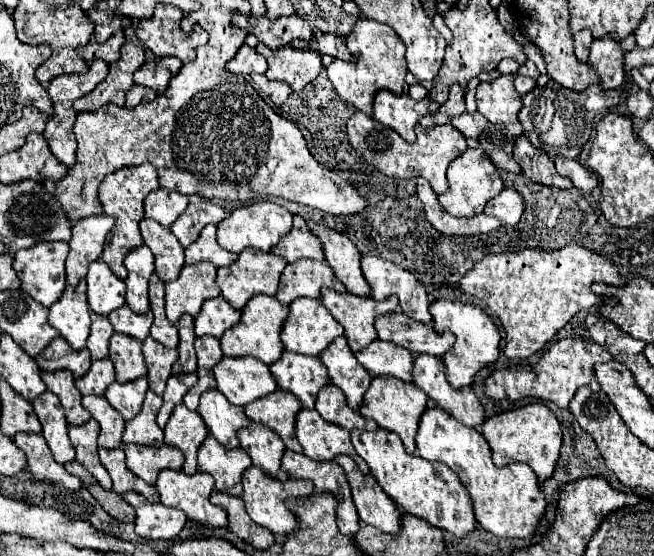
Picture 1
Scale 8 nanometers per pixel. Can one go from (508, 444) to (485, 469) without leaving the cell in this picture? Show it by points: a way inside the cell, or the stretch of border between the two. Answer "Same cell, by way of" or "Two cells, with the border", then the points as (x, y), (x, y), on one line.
Two cells, with the border (482, 434), (491, 447), (492, 461), (497, 468), (503, 468), (503, 466), (514, 463), (525, 463), (533, 469), (539, 482)

